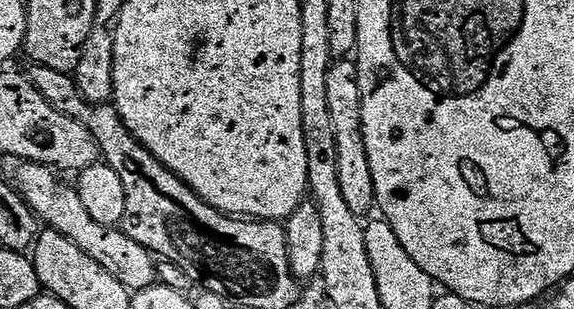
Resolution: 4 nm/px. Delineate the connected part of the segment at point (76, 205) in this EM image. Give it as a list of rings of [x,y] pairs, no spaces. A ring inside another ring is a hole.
[[[21,164],[18,171],[19,194],[35,216],[53,231],[68,237],[82,252],[92,257],[101,268],[108,270],[126,289],[132,293],[150,288],[157,282],[157,262],[138,242],[123,233],[119,228],[110,228],[93,221],[78,195],[77,188],[60,181],[57,172],[45,164]]]

